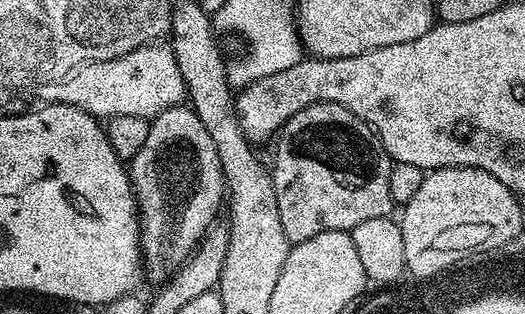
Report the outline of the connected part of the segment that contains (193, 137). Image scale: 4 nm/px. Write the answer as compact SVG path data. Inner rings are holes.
M181 105L179 107L171 107L162 113L155 115L150 120L150 133L146 136L146 142L143 143L142 149L138 149L138 153L132 160L128 167L128 180L132 183L132 196L136 198L136 205L140 213L140 245L142 248L142 267L150 278L156 282L156 285L163 284L165 281L172 278L184 262L191 257L192 252L195 251L200 240L212 226L217 222L216 214L221 214L222 204L226 199L226 188L224 186L224 166L218 161L218 149L214 149L214 141L210 137L210 133L206 133L206 125L202 125L202 121L196 116L196 112L192 110L191 106Z

